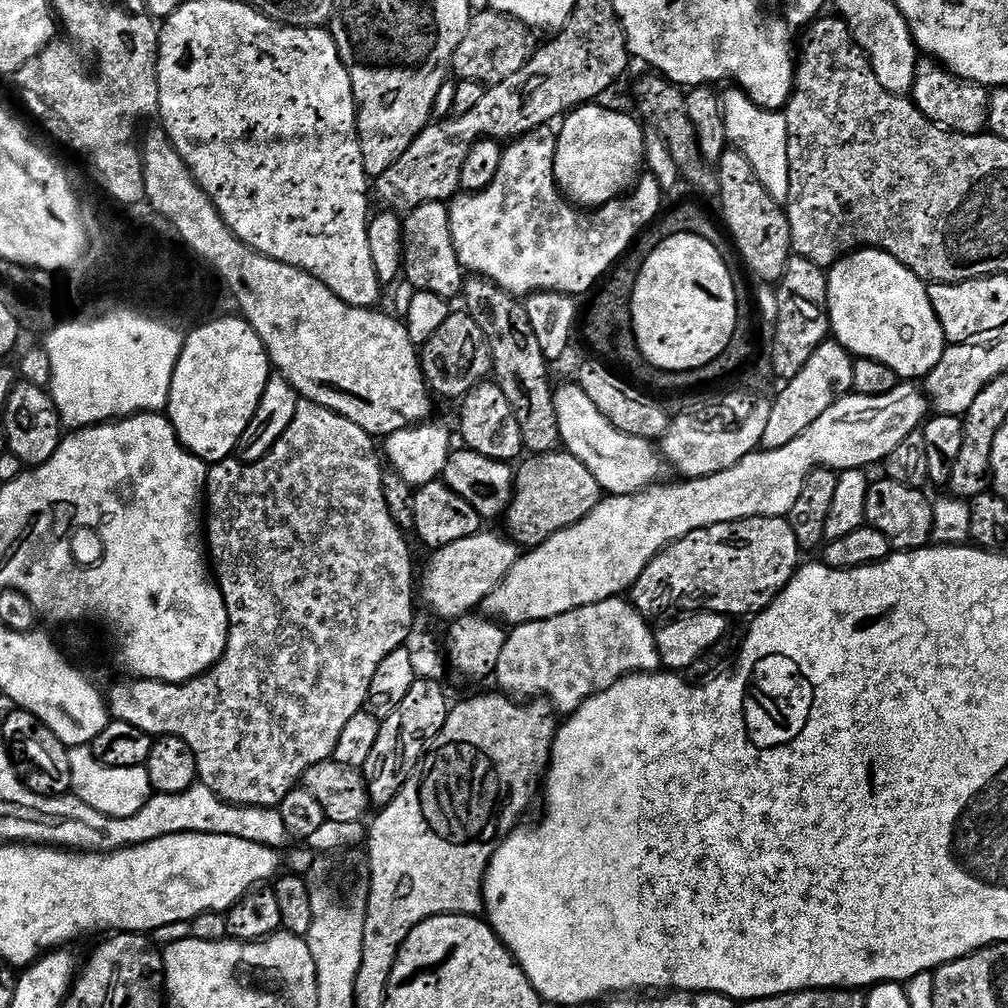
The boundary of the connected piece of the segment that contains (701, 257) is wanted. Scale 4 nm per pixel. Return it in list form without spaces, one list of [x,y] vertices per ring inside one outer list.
[[[678,234],[661,242],[646,258],[632,295],[632,331],[647,363],[664,372],[692,372],[714,362],[730,346],[738,330],[741,305],[736,304],[736,284],[727,259],[706,238]]]

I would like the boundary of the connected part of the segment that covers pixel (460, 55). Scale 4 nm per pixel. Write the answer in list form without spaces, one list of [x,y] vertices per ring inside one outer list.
[[[491,10],[477,11],[462,42],[458,42],[458,50],[454,50],[451,75],[456,76],[457,81],[469,80],[485,86],[506,82],[510,74],[518,74],[518,70],[522,70],[522,66],[526,66],[526,62],[532,59],[534,45],[531,35],[533,33],[528,25],[512,16]]]

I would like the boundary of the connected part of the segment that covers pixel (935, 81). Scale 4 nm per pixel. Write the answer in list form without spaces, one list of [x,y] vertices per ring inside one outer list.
[[[924,58],[917,63],[916,81],[910,99],[923,116],[946,132],[979,136],[988,127],[989,89],[972,80],[964,80],[948,71],[943,64]]]

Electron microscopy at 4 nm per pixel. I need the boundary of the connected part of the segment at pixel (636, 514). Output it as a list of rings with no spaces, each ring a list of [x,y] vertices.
[[[901,382],[890,394],[882,394],[881,396],[857,396],[849,394],[840,397],[834,402],[834,406],[830,406],[830,410],[826,410],[826,414],[822,414],[822,418],[818,418],[818,422],[814,422],[814,426],[810,426],[798,438],[794,438],[794,442],[790,442],[790,446],[782,446],[782,450],[774,450],[766,452],[757,450],[751,452],[746,458],[742,458],[742,462],[738,462],[734,466],[730,466],[730,470],[722,470],[713,476],[707,476],[701,480],[684,480],[680,482],[677,488],[664,488],[665,486],[654,486],[646,492],[639,493],[635,496],[608,496],[601,499],[600,504],[592,511],[582,522],[578,522],[574,526],[566,530],[560,530],[558,534],[554,534],[546,542],[542,542],[536,548],[525,551],[520,559],[516,561],[510,574],[505,580],[500,583],[486,597],[482,605],[483,615],[491,616],[493,620],[505,625],[515,626],[525,624],[526,622],[542,622],[546,618],[558,618],[558,614],[566,614],[570,610],[578,610],[582,606],[590,606],[594,602],[606,602],[607,600],[615,600],[623,597],[625,593],[631,590],[638,582],[638,578],[646,566],[650,563],[660,551],[668,548],[676,540],[680,540],[686,534],[690,534],[694,530],[702,530],[709,528],[715,524],[722,522],[738,522],[746,518],[754,518],[755,516],[783,516],[787,517],[788,511],[794,506],[794,502],[798,502],[798,494],[802,494],[802,482],[806,482],[806,478],[816,468],[831,468],[837,473],[848,472],[851,468],[859,468],[861,470],[871,469],[871,464],[879,465],[890,454],[890,450],[895,450],[898,442],[902,442],[902,438],[910,438],[910,434],[914,434],[920,427],[929,419],[930,416],[930,400],[923,391],[920,392],[915,383]]]

